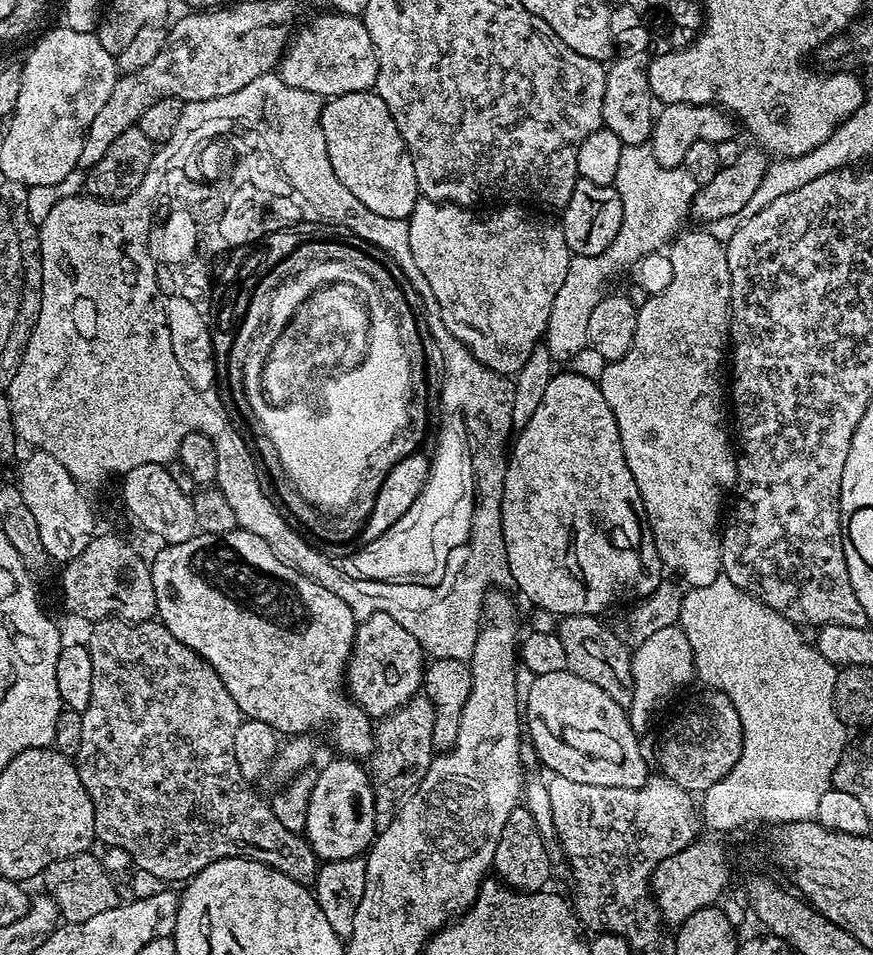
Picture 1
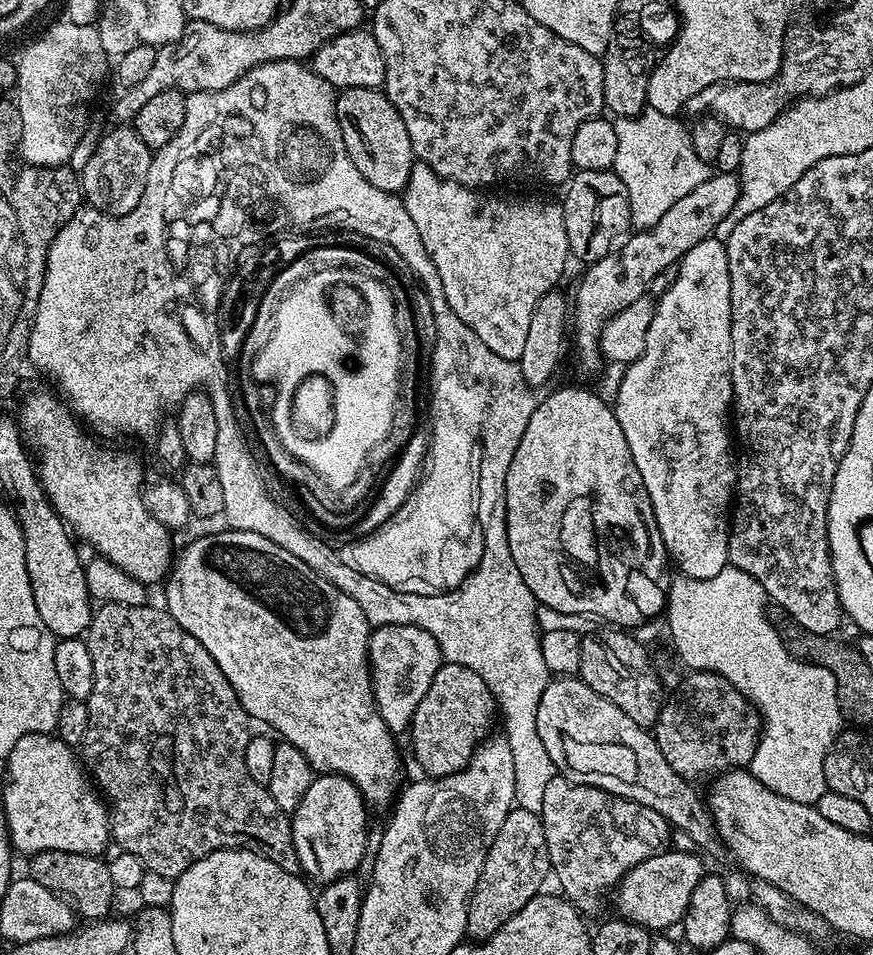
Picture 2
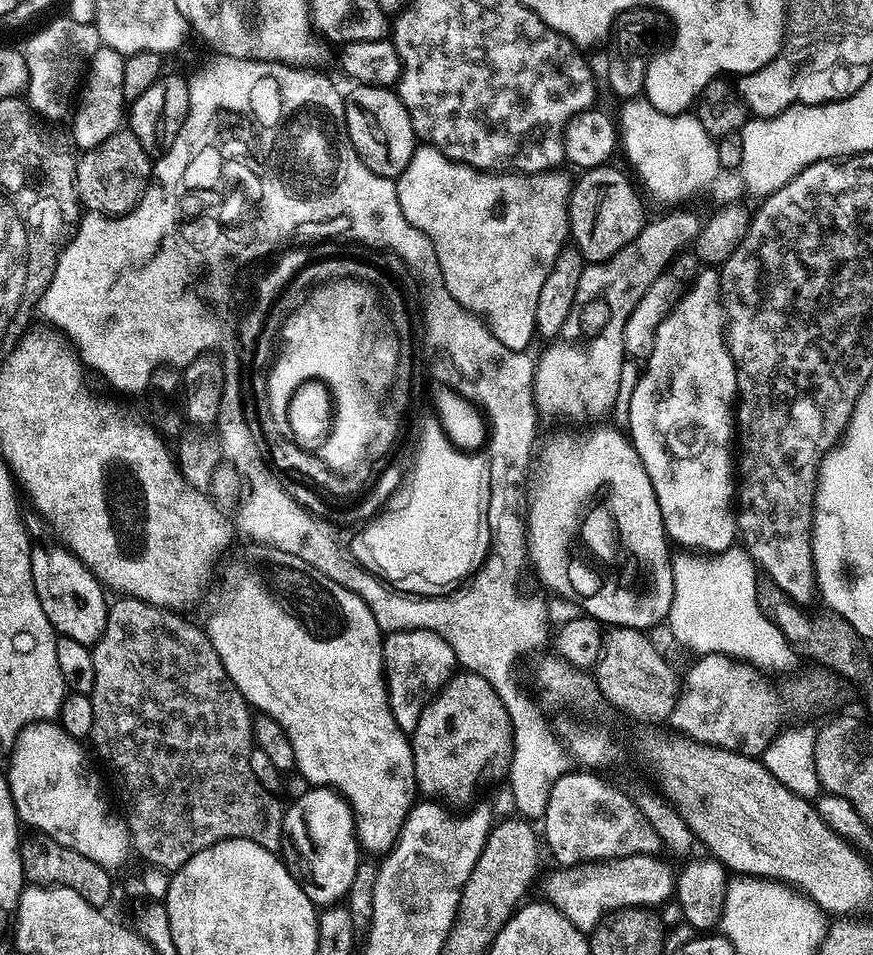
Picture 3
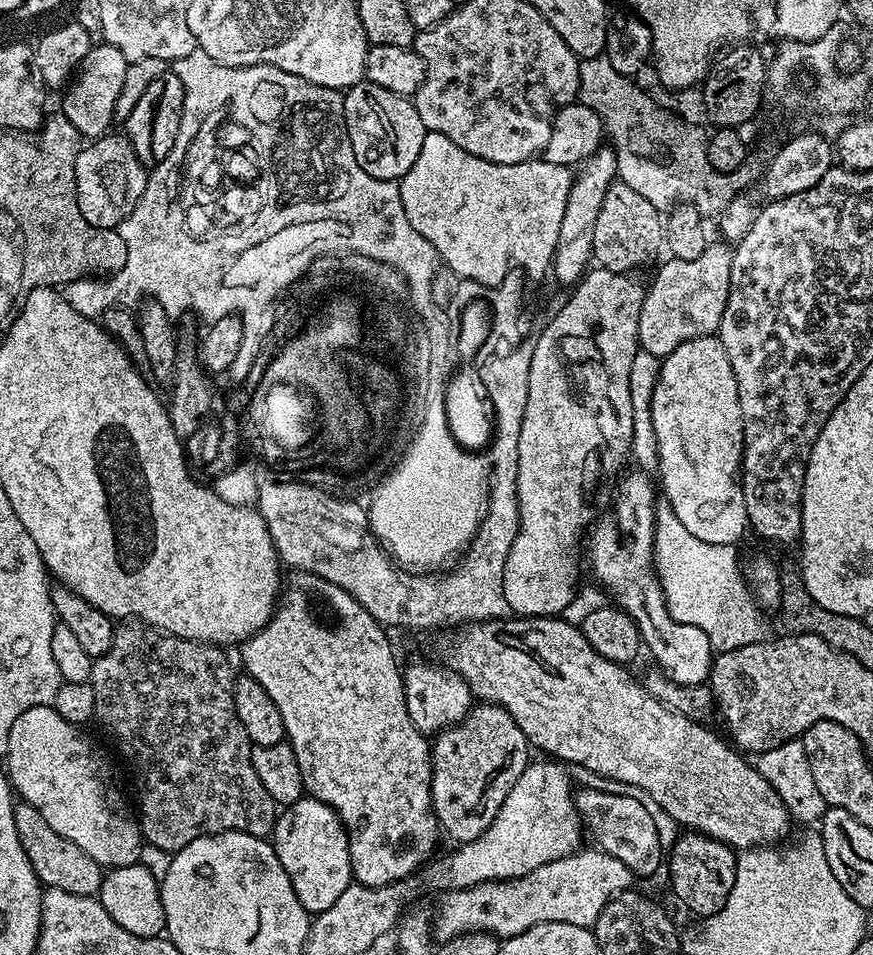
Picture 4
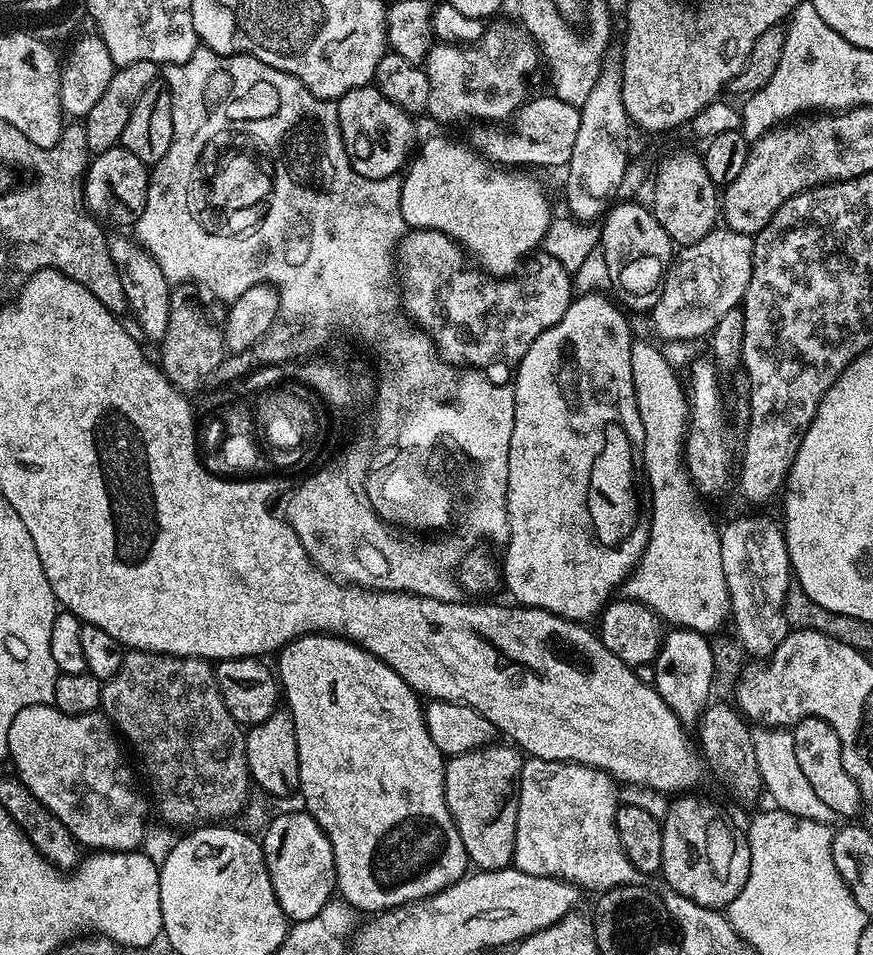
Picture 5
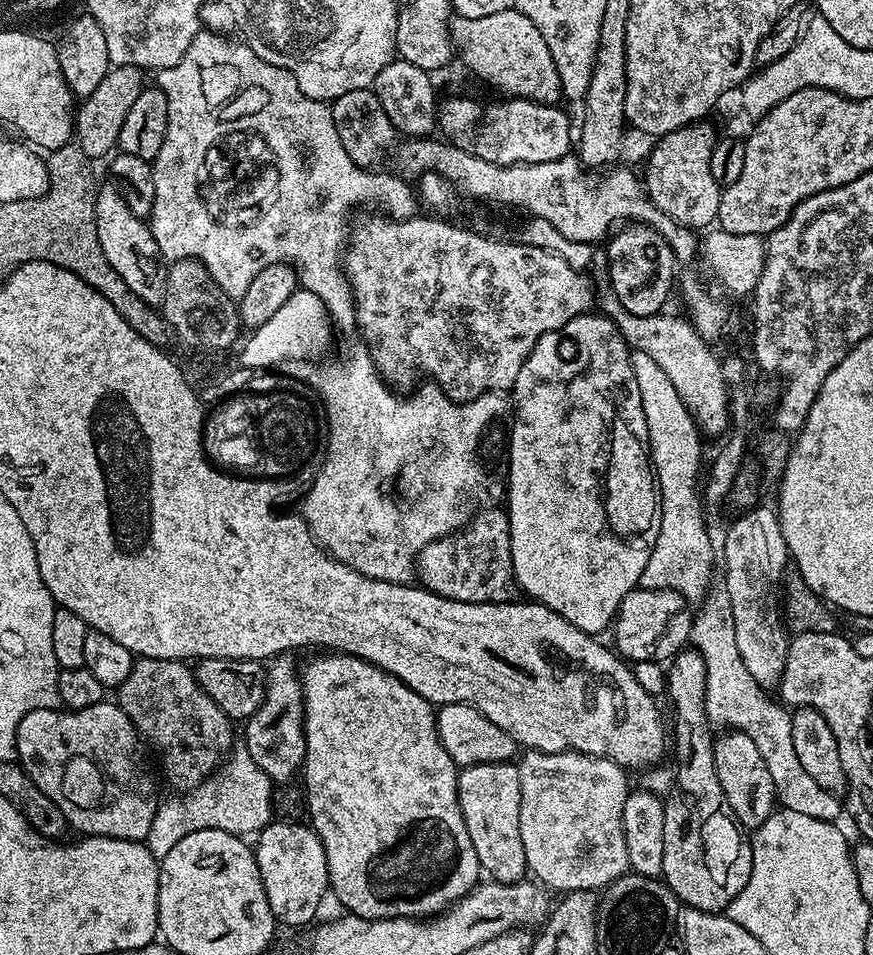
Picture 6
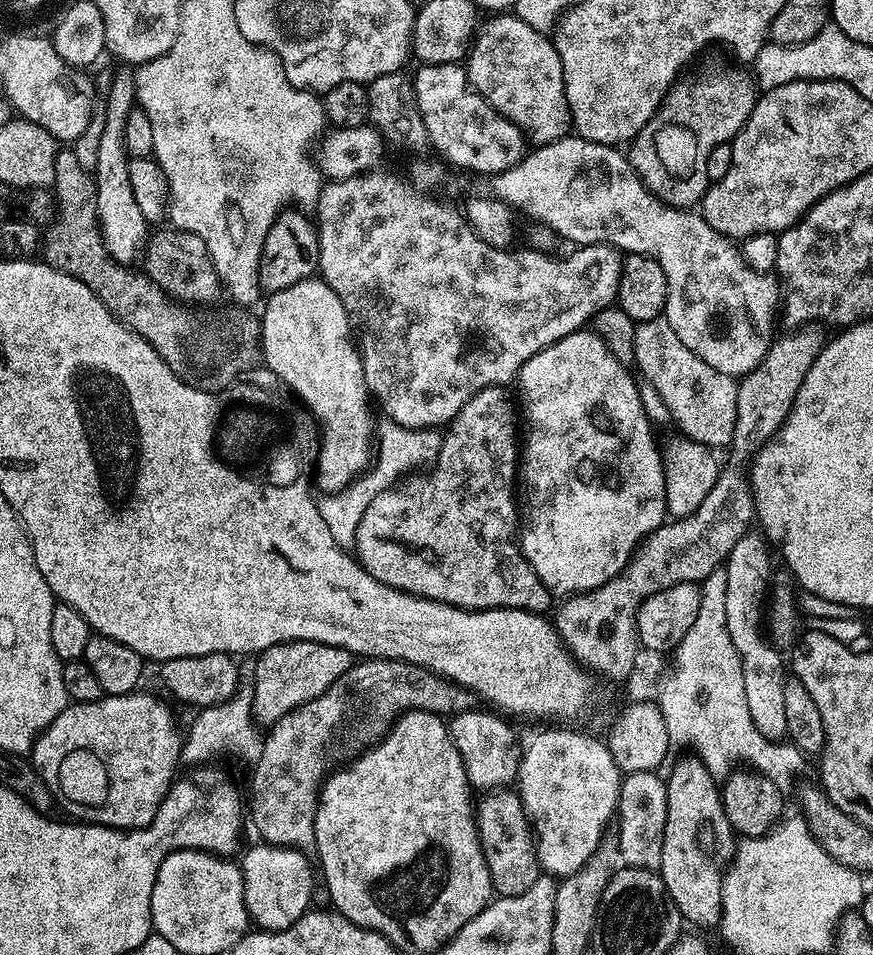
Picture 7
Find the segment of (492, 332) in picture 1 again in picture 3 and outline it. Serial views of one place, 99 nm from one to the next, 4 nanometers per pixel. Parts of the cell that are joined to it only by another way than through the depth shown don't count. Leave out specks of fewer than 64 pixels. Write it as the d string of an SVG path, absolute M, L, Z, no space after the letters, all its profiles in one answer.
M421 143L410 158L406 170L395 177L396 189L398 190L398 202L402 206L402 214L406 214L406 222L410 226L418 226L422 234L430 238L434 246L434 254L438 254L438 266L442 270L442 278L446 290L459 302L467 312L475 312L481 317L485 324L492 329L492 335L496 336L498 342L504 347L509 347L514 352L525 351L531 342L532 336L537 335L536 311L538 310L538 294L542 291L542 282L546 282L546 274L550 274L558 254L566 246L570 236L570 225L568 223L568 199L572 196L573 177L568 177L564 170L553 170L550 172L493 172L472 168L469 164L457 164L456 161L446 158L446 154L439 152L431 144Z

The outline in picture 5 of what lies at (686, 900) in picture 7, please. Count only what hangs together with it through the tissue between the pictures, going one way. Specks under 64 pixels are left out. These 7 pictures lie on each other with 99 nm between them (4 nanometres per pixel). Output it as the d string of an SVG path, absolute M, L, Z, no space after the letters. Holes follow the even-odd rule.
M676 628L660 641L660 652L654 661L656 692L670 706L670 710L685 726L695 725L712 696L712 679L716 676L716 656L712 644L703 632L692 632L689 628ZM686 794L676 798L668 808L668 813L662 816L662 866L660 872L666 882L699 906L727 909L729 904L738 898L742 886L746 886L746 878L750 874L750 846L748 837L740 832L710 804Z

